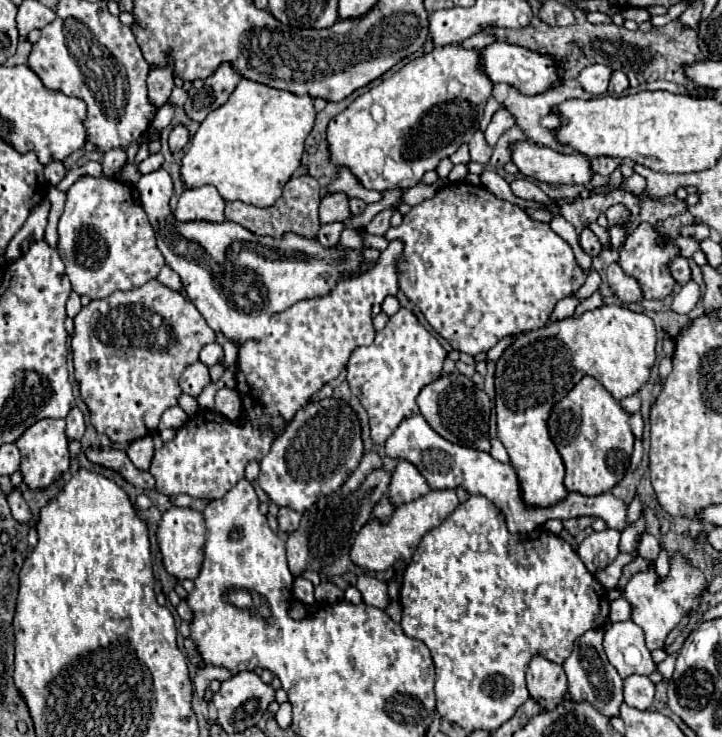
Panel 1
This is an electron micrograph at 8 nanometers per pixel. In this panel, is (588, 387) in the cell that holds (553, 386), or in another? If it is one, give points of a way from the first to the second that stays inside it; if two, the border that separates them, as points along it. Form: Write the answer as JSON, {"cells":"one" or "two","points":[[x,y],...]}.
{"cells":"two","points":[[549,414],[551,408],[559,400],[562,400],[567,395],[567,392],[572,390],[577,382],[581,381],[583,376],[593,376],[614,398]]}

